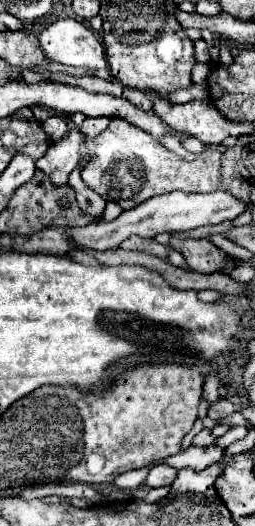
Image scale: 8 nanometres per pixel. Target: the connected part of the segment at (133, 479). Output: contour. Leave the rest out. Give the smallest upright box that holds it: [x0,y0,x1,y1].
[115,465,153,490]

